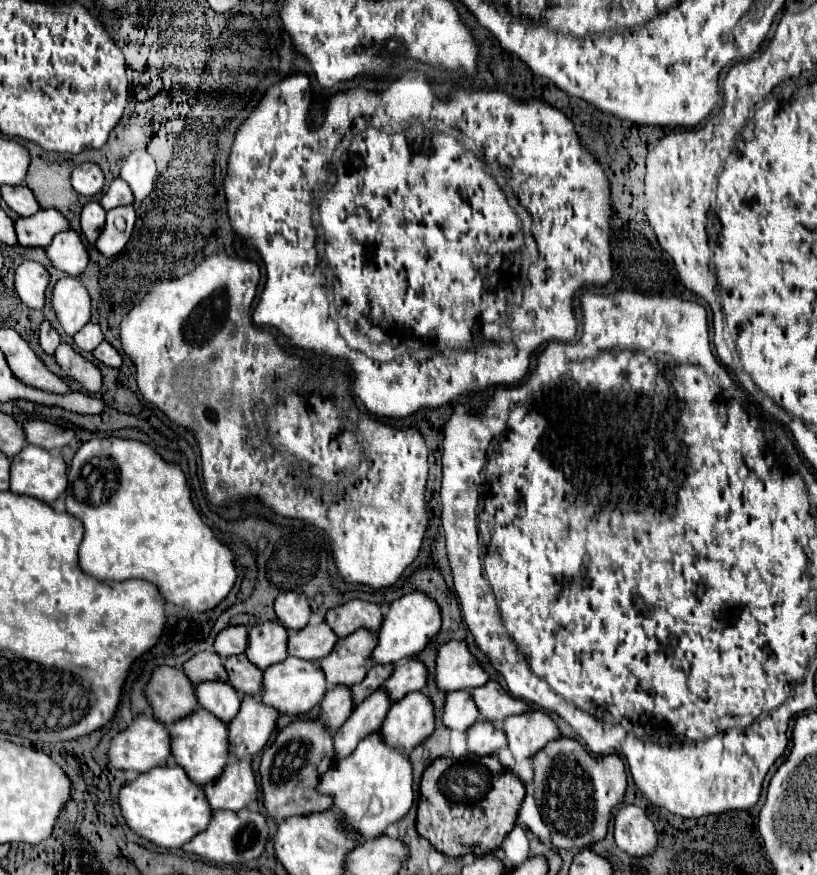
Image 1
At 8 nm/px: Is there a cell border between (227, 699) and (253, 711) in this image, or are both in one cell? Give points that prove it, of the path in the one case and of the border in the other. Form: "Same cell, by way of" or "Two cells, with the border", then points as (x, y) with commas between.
Two cells, with the border (227, 726), (235, 719), (235, 716), (237, 716), (237, 714), (239, 713), (241, 697)

